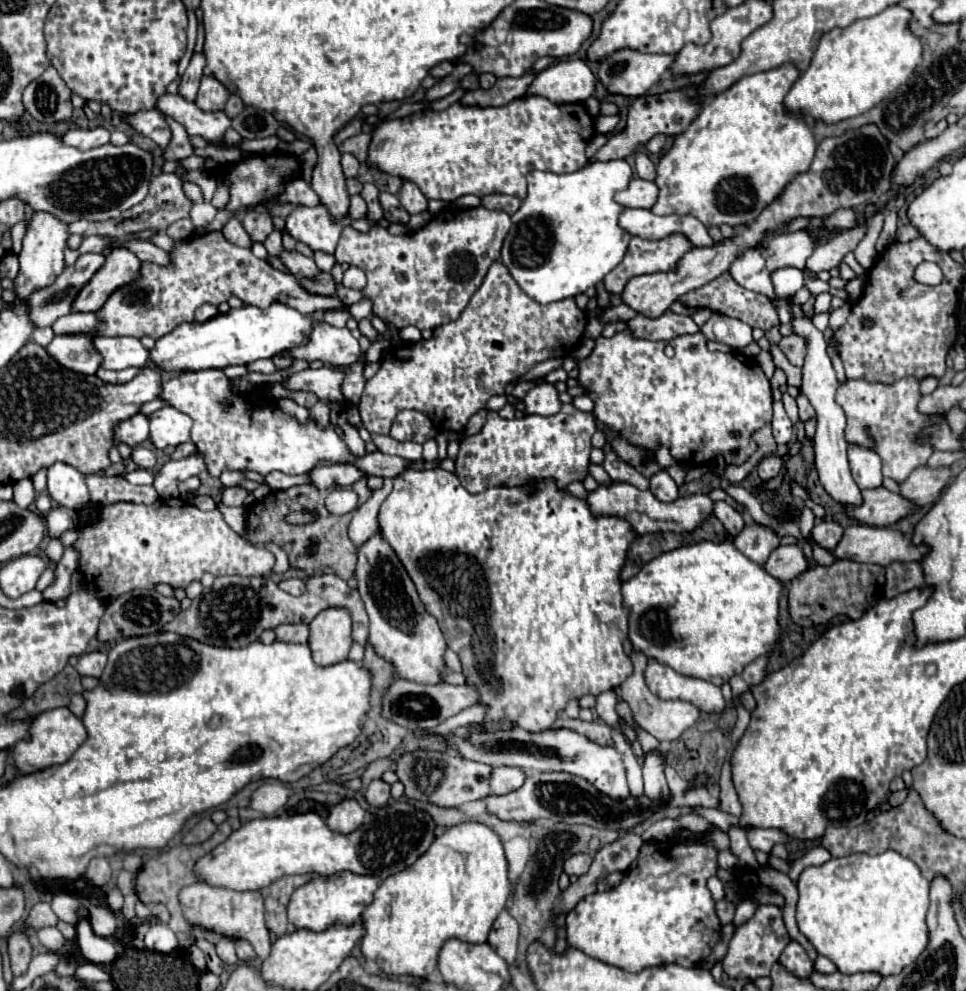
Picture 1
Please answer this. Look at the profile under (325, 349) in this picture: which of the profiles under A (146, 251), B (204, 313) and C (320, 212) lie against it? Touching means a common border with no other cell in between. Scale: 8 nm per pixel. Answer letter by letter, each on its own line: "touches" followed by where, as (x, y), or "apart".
A: apart
B: apart
C: apart

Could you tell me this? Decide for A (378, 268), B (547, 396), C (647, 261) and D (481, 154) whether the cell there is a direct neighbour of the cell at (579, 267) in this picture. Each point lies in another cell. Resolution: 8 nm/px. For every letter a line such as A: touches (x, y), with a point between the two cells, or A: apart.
A: touches (505, 237)
B: apart
C: touches (619, 261)
D: touches (551, 172)

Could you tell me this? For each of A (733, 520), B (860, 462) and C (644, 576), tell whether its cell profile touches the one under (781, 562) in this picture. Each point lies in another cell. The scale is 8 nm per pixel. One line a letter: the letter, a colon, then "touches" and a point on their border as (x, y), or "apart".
A: apart
B: apart
C: touches (771, 575)

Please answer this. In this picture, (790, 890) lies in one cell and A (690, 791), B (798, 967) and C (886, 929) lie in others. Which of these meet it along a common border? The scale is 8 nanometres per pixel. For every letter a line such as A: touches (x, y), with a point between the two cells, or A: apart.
A: apart
B: touches (802, 946)
C: touches (797, 923)

